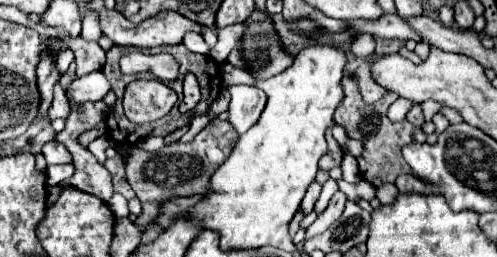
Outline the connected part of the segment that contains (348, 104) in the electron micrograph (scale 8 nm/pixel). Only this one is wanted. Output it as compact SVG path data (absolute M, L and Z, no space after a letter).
M352 76L342 78L342 92L344 92L344 100L340 102L338 110L334 112L334 122L340 124L348 138L358 138L364 144L364 152L358 158L360 164L360 176L364 180L368 180L370 184L386 184L386 182L394 182L396 176L400 174L408 174L408 164L402 158L402 146L410 144L410 142L426 142L426 134L422 134L420 128L412 126L410 122L390 122L386 112L388 106L398 98L394 92L388 92L384 98L380 98L376 104L366 104L360 96L360 90L354 82Z

